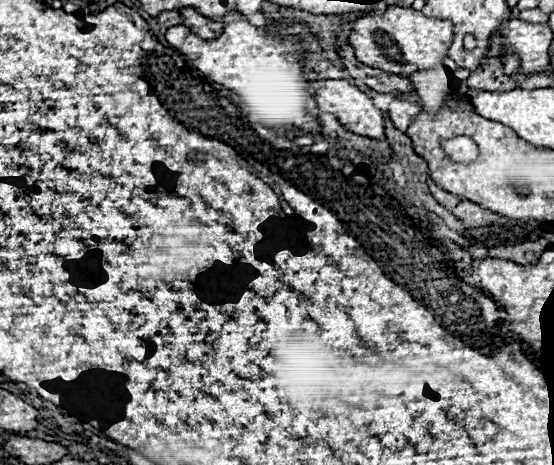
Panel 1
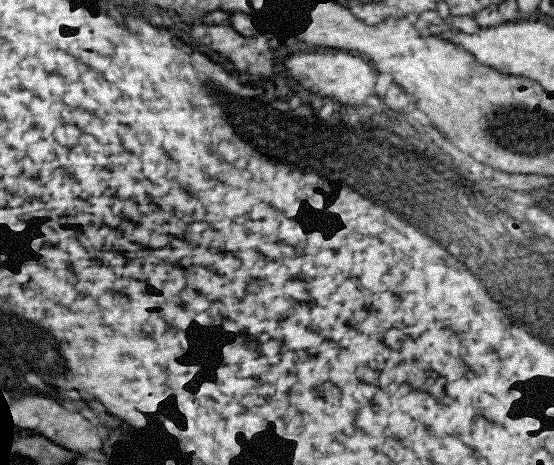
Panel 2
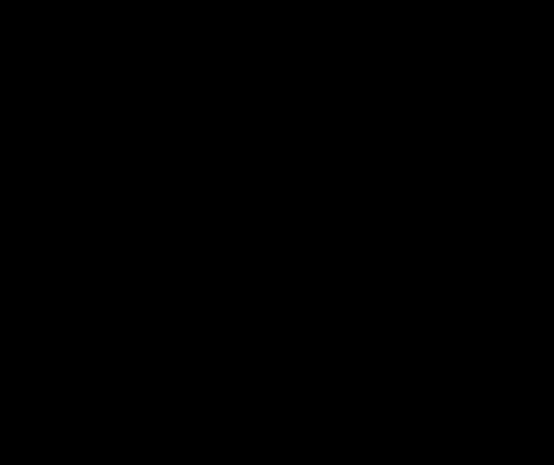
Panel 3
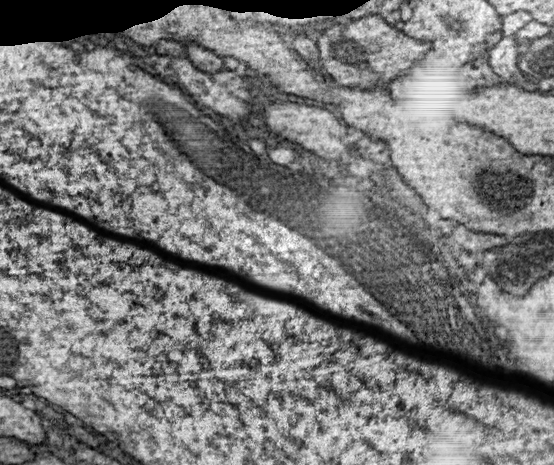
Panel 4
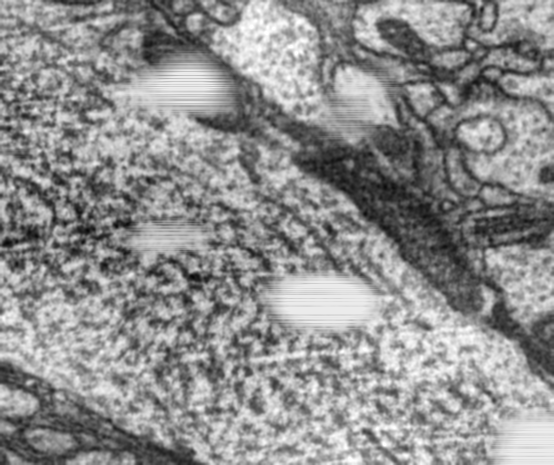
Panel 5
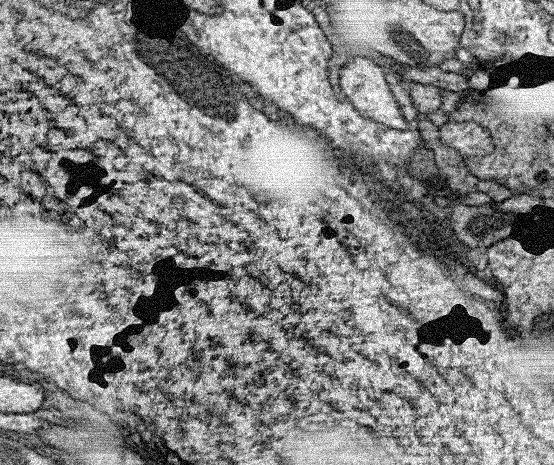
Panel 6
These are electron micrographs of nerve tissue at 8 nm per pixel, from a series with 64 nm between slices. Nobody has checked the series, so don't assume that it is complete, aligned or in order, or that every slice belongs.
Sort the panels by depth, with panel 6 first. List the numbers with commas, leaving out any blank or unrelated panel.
6, 5, 1, 4, 2

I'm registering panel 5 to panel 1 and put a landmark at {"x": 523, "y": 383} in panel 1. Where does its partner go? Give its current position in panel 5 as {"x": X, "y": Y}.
{"x": 540, "y": 375}

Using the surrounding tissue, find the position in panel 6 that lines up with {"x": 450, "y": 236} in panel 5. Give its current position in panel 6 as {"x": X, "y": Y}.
{"x": 453, "y": 231}

